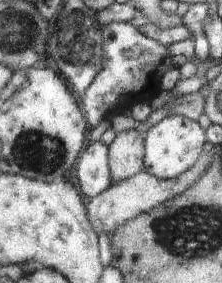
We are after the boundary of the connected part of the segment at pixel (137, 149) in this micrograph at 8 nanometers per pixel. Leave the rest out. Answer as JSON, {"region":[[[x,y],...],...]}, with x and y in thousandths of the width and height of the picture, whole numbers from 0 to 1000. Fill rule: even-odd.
{"region":[[[577,456],[541,466],[495,512],[495,590],[527,643],[604,625],[649,601],[658,477],[626,459]]]}

